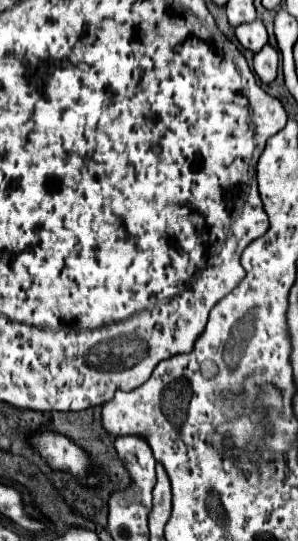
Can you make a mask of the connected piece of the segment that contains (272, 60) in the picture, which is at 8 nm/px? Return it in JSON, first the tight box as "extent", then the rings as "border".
{"extent":[254,45,278,83],"border":[[[270,45],[262,47],[262,51],[254,53],[254,71],[262,83],[270,83],[276,79],[278,71],[278,51]]]}

